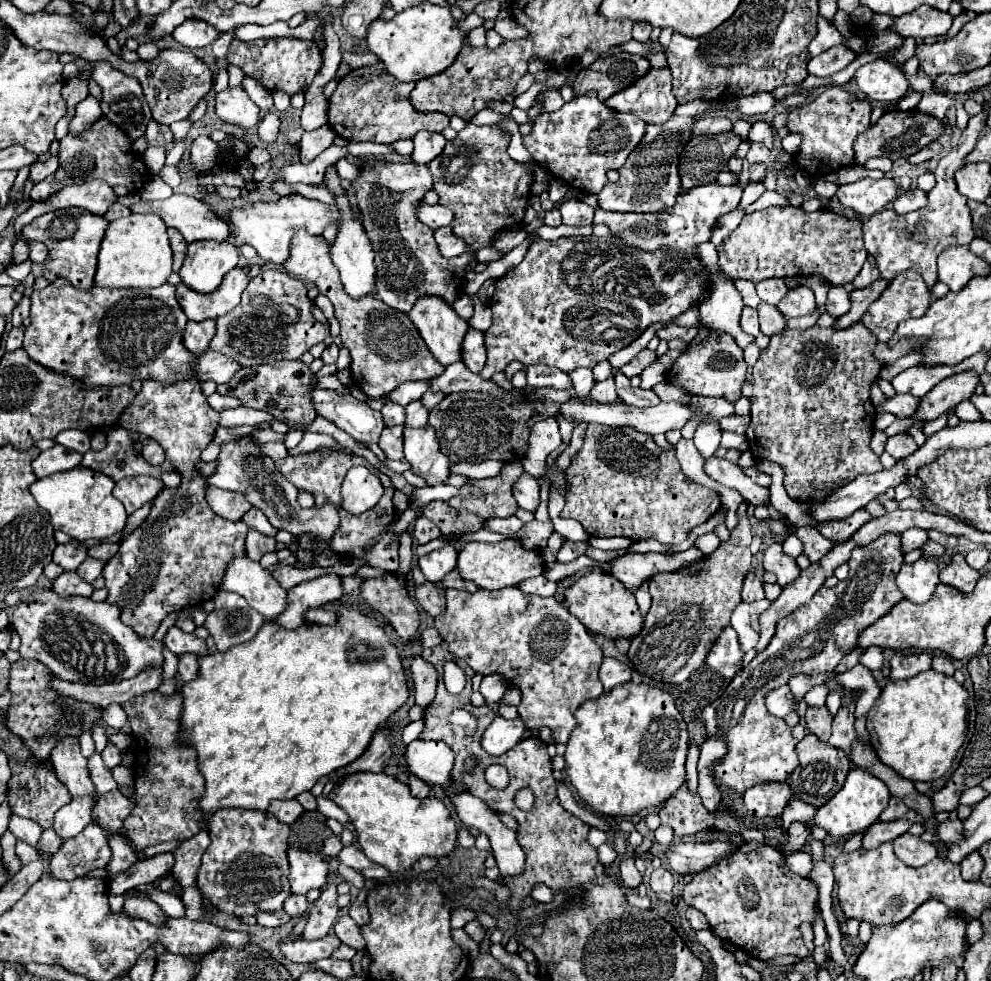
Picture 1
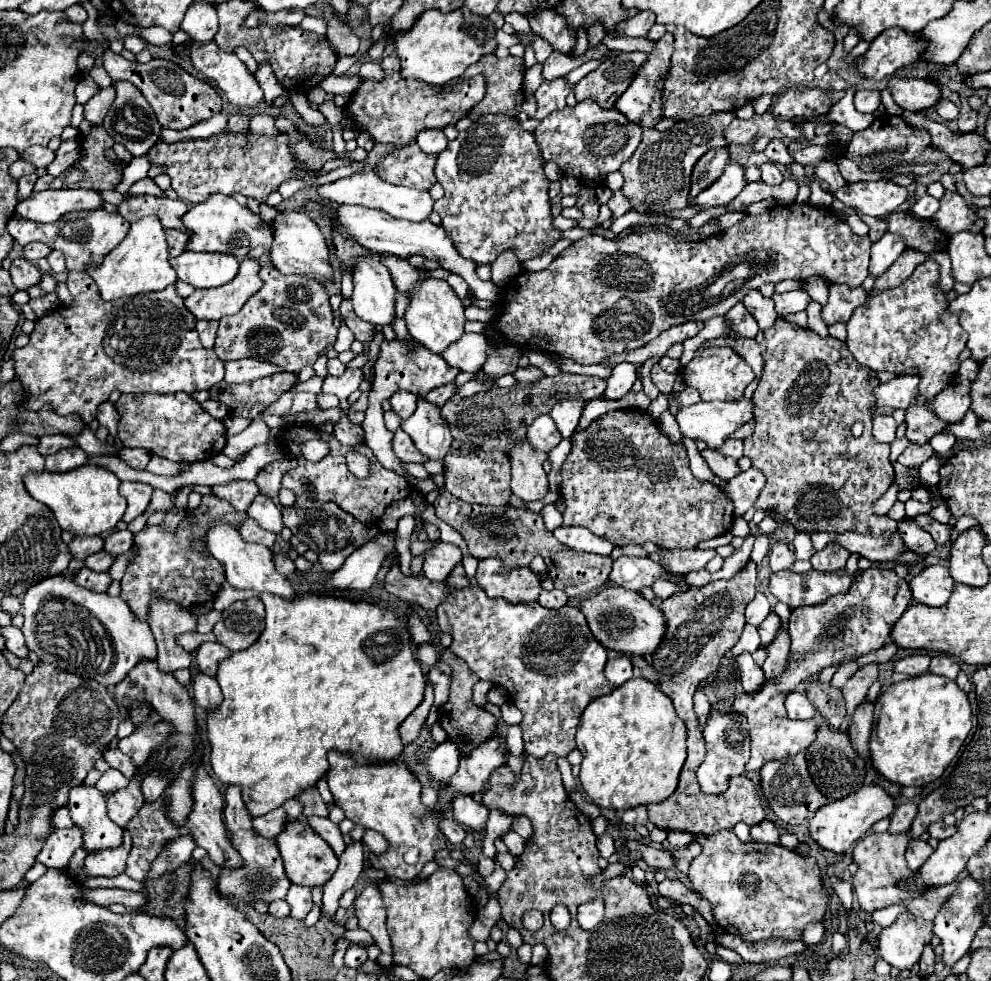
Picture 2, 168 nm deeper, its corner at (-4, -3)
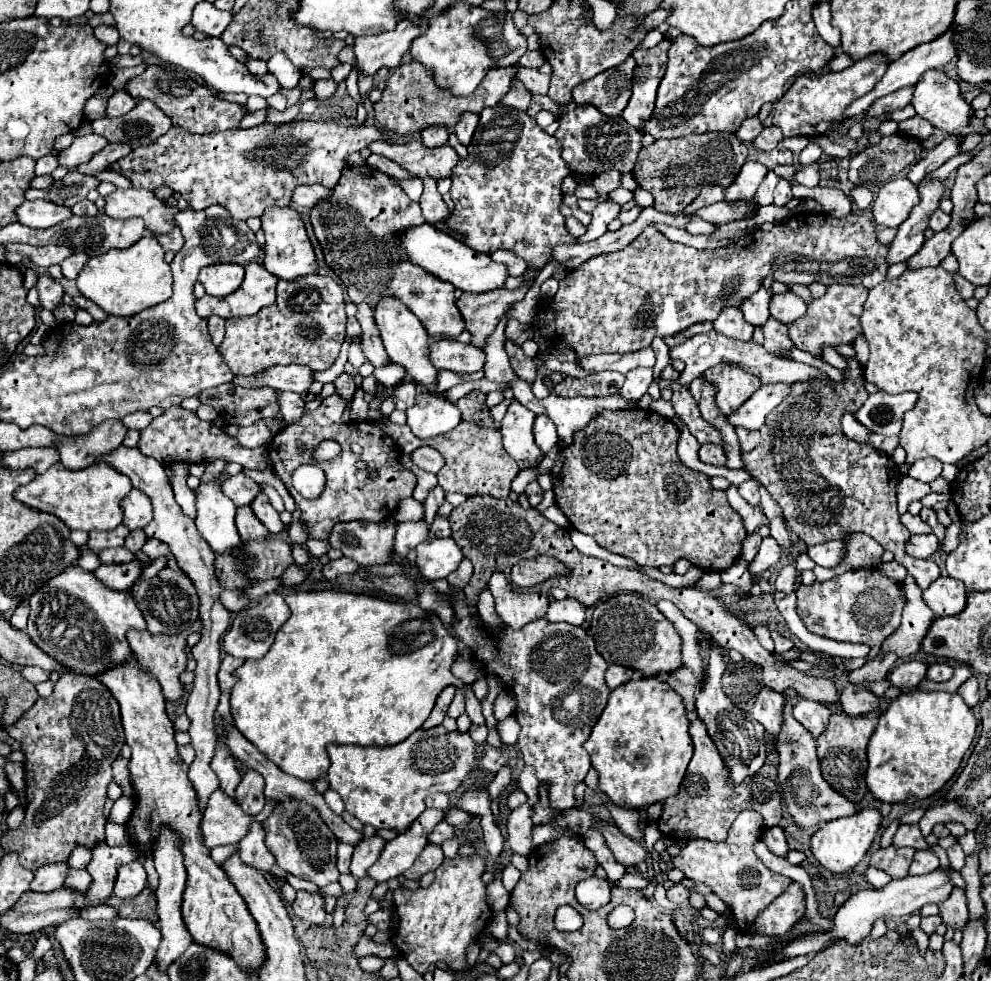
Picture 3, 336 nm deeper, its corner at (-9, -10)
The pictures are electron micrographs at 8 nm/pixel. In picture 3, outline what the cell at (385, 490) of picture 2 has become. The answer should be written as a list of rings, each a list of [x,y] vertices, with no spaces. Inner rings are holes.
[[[332,394],[322,400],[322,406],[314,412],[306,412],[294,426],[284,426],[270,442],[268,456],[272,462],[274,472],[280,476],[280,480],[286,484],[288,492],[294,496],[298,508],[302,510],[302,520],[308,526],[311,539],[326,540],[330,536],[330,530],[338,522],[350,522],[350,520],[368,520],[368,522],[382,522],[388,516],[394,516],[398,502],[412,496],[412,490],[416,486],[416,476],[400,464],[400,452],[390,442],[390,436],[374,422],[362,420],[360,422],[344,422],[346,404],[338,394]],[[324,440],[334,440],[342,446],[342,452],[338,458],[324,462],[326,472],[326,488],[324,492],[314,498],[306,500],[298,496],[294,486],[290,484],[292,472],[299,465],[306,464],[306,460],[314,460],[312,452],[316,444]],[[350,442],[357,443],[362,447],[360,456],[356,456],[350,450]],[[298,444],[304,444],[304,454],[298,454]],[[356,458],[361,458],[368,465],[368,470],[362,472],[356,468]],[[370,472],[376,472],[376,478],[370,478]]]

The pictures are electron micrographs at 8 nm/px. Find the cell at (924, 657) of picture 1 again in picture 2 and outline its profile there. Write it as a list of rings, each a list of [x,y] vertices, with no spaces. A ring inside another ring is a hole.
[[[917,653],[917,655],[907,655],[899,661],[895,661],[895,671],[897,673],[907,673],[911,677],[915,675],[921,675],[929,669],[929,663],[931,663],[931,657],[927,653]]]

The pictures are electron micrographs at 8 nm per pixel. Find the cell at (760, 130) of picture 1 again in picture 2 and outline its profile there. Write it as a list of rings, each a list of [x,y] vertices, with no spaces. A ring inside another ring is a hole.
[[[771,139],[767,149],[765,149],[765,157],[773,163],[781,163],[781,165],[790,166],[794,162],[793,157],[787,153],[787,147],[781,139]]]

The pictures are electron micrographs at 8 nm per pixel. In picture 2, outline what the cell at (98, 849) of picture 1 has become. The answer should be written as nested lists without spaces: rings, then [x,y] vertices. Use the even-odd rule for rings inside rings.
[[[125,831],[123,845],[117,849],[101,849],[101,851],[87,851],[87,857],[81,865],[81,871],[87,877],[103,877],[103,875],[119,875],[125,869],[125,861],[131,849],[131,837]]]

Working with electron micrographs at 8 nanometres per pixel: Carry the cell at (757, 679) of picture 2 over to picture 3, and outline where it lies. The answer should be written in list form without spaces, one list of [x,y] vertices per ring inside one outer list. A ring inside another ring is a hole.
[[[764,688],[754,704],[752,716],[766,728],[766,734],[774,736],[774,742],[778,738],[778,730],[782,730],[782,710],[784,710],[786,698],[778,692],[772,692]]]

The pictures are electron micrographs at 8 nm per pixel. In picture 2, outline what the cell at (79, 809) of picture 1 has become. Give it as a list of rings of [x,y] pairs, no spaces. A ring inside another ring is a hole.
[[[69,827],[69,829],[55,829],[53,835],[45,841],[45,847],[41,849],[41,855],[37,855],[37,861],[41,861],[45,867],[53,869],[67,869],[69,859],[73,853],[83,847],[83,833],[81,827]]]

